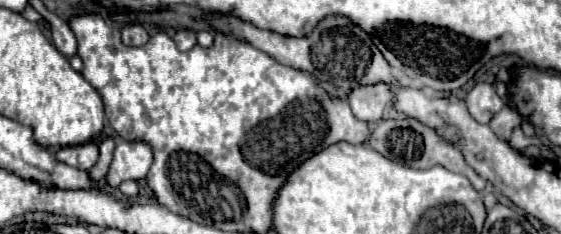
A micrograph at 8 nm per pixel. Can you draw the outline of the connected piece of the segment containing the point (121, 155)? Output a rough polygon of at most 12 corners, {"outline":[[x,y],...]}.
{"outline":[[119,140],[107,184],[143,180],[153,162],[143,142]]}

